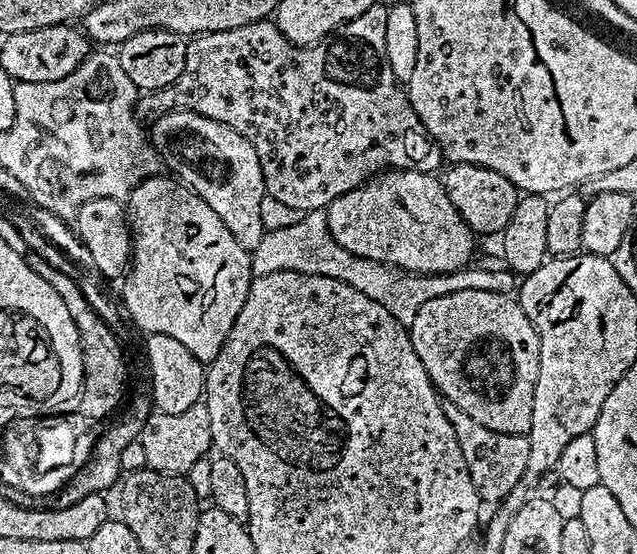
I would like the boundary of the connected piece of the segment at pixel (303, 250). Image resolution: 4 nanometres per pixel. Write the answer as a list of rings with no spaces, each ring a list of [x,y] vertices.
[[[325,211],[307,212],[294,219],[298,220],[283,228],[263,231],[260,244],[249,249],[250,268],[254,276],[273,272],[303,272],[339,280],[360,290],[360,294],[380,302],[380,306],[384,306],[384,310],[388,310],[388,314],[392,314],[392,318],[396,318],[403,326],[408,326],[412,318],[416,318],[416,310],[420,310],[424,302],[432,302],[432,298],[456,294],[456,290],[488,290],[510,294],[516,288],[515,273],[488,273],[482,266],[467,266],[457,272],[437,274],[403,272],[401,268],[394,268],[390,264],[381,264],[352,254],[344,250],[344,246],[334,243],[330,227],[326,225]]]

